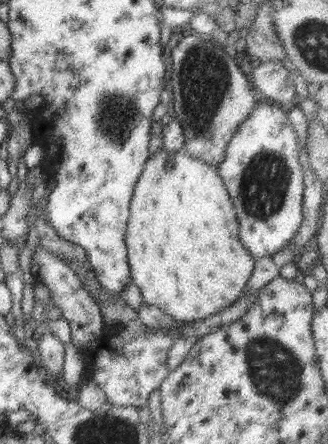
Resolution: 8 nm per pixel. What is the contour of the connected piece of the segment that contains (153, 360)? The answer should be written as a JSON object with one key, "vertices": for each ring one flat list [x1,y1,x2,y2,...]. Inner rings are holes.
{"vertices":[[139,320,118,326,108,325,101,336,88,343,90,346,78,349,85,366,83,375,88,375,103,390,108,403,136,408,145,406,151,393,159,390,170,372,166,359,169,348,177,338,175,333,169,331,153,331]]}

